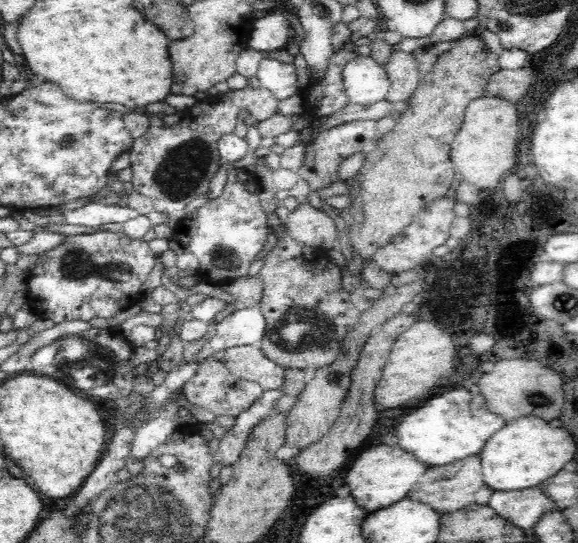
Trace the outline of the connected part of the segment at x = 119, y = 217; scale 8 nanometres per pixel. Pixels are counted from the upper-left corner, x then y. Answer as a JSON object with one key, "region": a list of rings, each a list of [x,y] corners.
{"region":[[[89,202],[80,208],[66,210],[63,213],[63,220],[66,224],[76,224],[76,226],[99,227],[110,222],[124,224],[127,220],[132,220],[138,215],[135,210],[128,206],[108,206],[102,203]]]}

